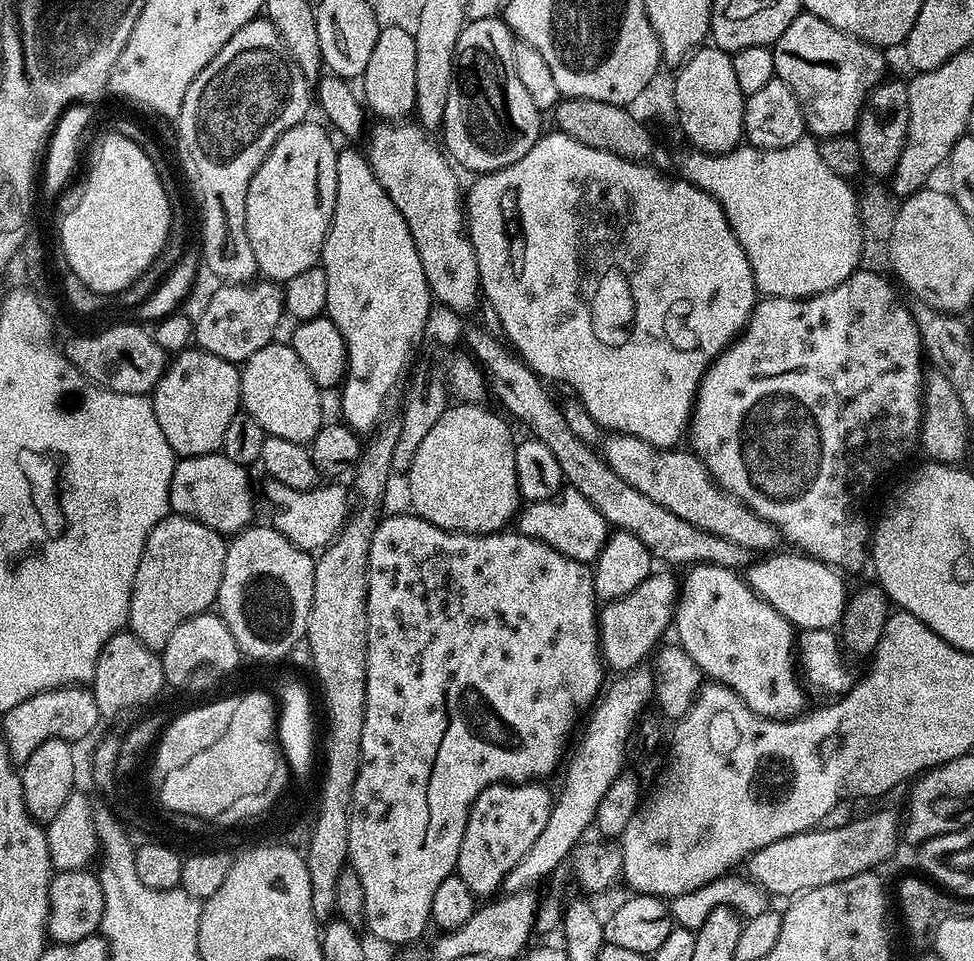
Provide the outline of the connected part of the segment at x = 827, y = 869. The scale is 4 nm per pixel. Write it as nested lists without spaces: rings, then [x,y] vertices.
[[[880,808],[869,816],[851,820],[837,828],[817,826],[810,832],[799,832],[778,842],[770,842],[770,846],[748,857],[747,879],[763,888],[769,897],[795,898],[811,888],[830,886],[830,882],[842,882],[846,878],[876,870],[902,844],[902,816],[892,808]]]

